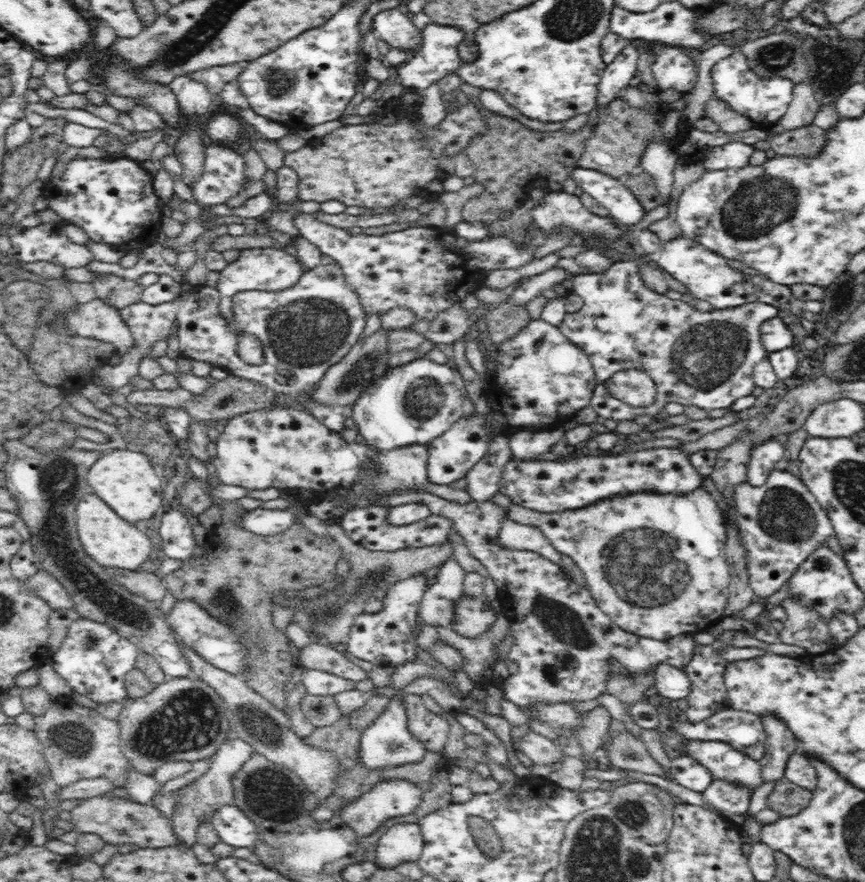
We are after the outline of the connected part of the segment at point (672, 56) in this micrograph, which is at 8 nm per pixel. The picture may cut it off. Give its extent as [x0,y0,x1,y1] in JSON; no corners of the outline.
[648,45,698,94]

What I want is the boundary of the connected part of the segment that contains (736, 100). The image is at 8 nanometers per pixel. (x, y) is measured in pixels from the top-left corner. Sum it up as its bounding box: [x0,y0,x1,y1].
[711,50,794,131]

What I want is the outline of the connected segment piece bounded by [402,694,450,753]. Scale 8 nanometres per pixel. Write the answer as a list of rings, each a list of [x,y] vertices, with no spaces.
[[[406,694],[402,701],[406,707],[410,733],[424,745],[427,752],[443,750],[450,732],[450,724],[442,716],[426,708],[419,695]]]

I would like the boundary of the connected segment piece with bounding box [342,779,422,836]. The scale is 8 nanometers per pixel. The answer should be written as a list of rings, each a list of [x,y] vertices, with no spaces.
[[[402,779],[384,780],[384,782],[378,782],[372,790],[362,794],[360,798],[345,804],[342,818],[348,822],[354,833],[366,836],[366,834],[372,834],[388,818],[412,814],[420,806],[420,802],[422,802],[422,791],[414,783]]]

